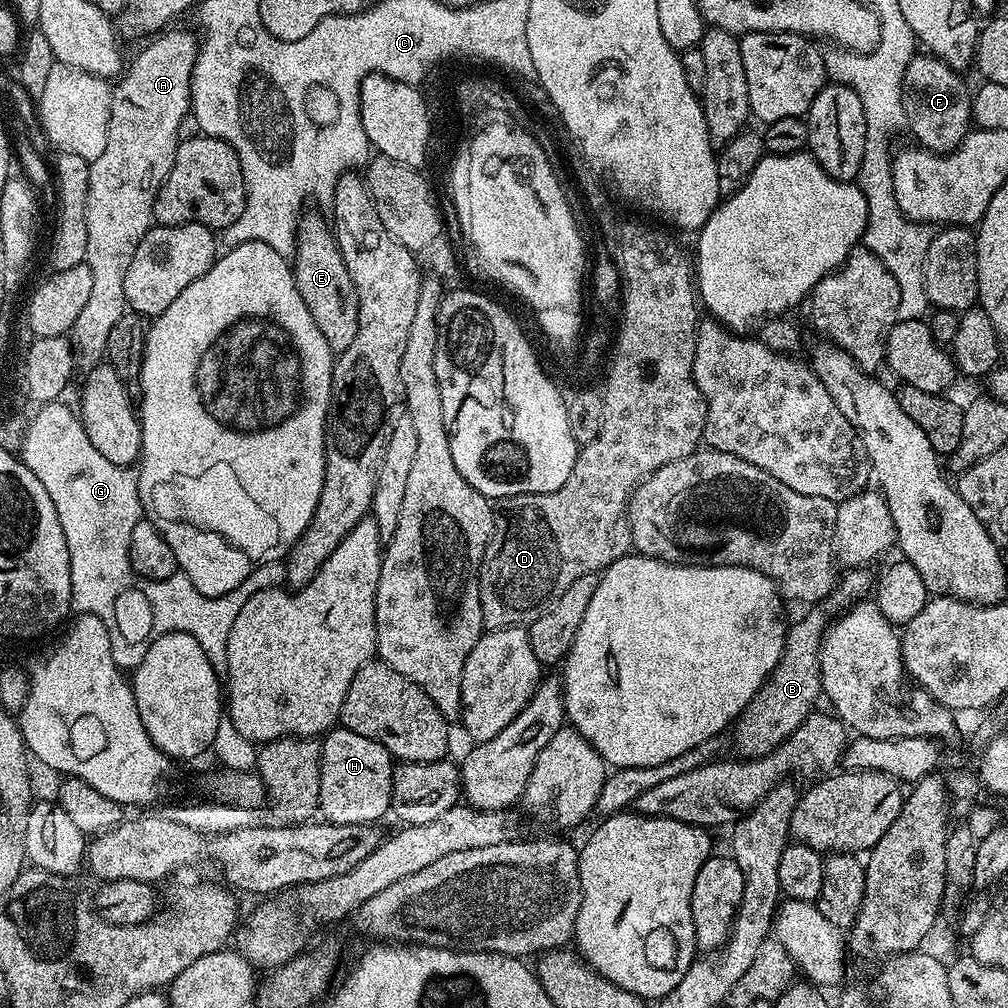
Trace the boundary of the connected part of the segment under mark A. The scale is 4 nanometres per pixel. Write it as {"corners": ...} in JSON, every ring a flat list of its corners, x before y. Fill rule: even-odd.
{"corners":[[180,28,174,29,173,32,170,31,163,31,155,38,149,39,147,41,149,44,133,60,131,57,130,63,125,67,119,79,115,81,114,87,112,88,112,101,110,102,110,126,106,134,106,150,102,150,102,154,98,154,98,158,90,161,88,166,90,170,90,190,86,194,86,258,84,259,84,263,90,266,90,275,94,278,94,286,90,290,90,299,86,301,86,306,83,308,82,314,78,314,78,322,73,326,71,335,78,345,79,355,81,357,84,355,86,359,92,360,91,362,99,361,105,355,104,347,110,338,110,329,114,326,114,322,118,322,118,318,122,318,125,314,126,270,130,270,130,261,134,259,134,250,138,250,138,242,142,242,142,238,148,233,149,228,153,227,154,217,152,207,156,201,160,183,168,177,170,170,174,166,176,145,181,141,178,136,179,122,181,122,184,115,190,112,192,107,192,71,194,70,194,62,196,61,196,53,198,51,198,36,197,33,195,36,192,32,183,32]]}

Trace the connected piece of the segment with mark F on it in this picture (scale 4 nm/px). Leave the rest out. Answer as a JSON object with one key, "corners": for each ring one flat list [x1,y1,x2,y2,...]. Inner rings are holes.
{"corners":[[917,54,910,66,906,66,906,74,902,78,904,123,907,131,912,131,916,139,913,141,919,147,941,154,952,152,968,135,973,123,972,96,960,76,963,75,957,69,931,54]]}

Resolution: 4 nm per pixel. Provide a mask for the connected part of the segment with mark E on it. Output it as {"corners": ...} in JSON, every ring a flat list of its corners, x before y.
{"corners":[[304,218,296,225,294,275,298,294,302,294,302,302,306,302,310,318,314,318,318,330,322,330,322,338,326,338,333,353,344,352,346,346,354,342,354,334,358,334,358,294,354,290,354,282,350,282,336,237,325,221,323,224,320,220]]}

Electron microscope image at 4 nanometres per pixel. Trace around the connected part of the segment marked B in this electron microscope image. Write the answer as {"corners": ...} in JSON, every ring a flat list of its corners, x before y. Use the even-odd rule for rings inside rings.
{"corners":[[854,566,841,575,837,588,831,595,825,597,822,606,811,607,798,622,789,625,784,652,768,676,766,683,760,687,758,694,744,708,743,713,735,721,732,742,737,752,745,759,756,759,766,756,790,736,802,724,806,717,817,707,818,698,821,699,821,642,830,622,830,616,843,613,865,599,874,584,869,569]]}

